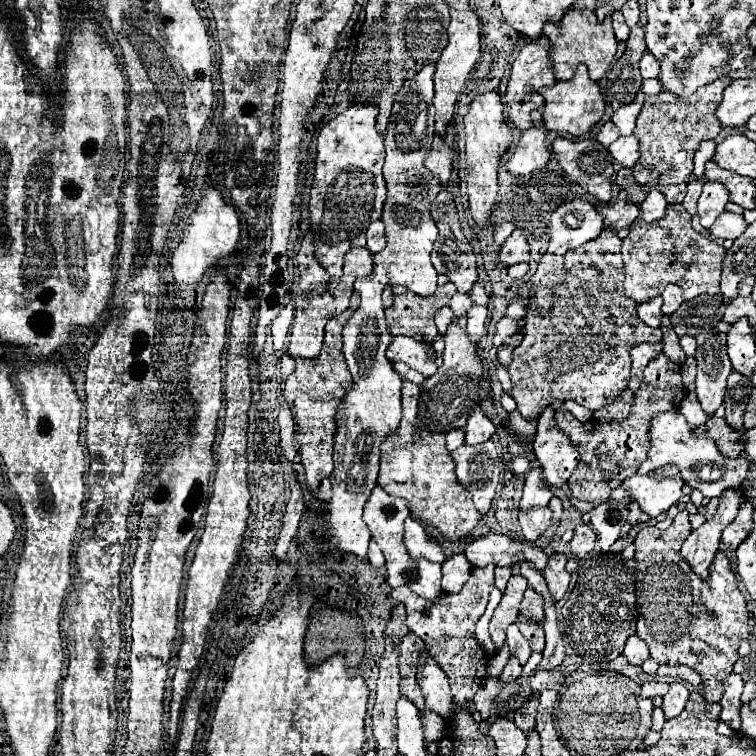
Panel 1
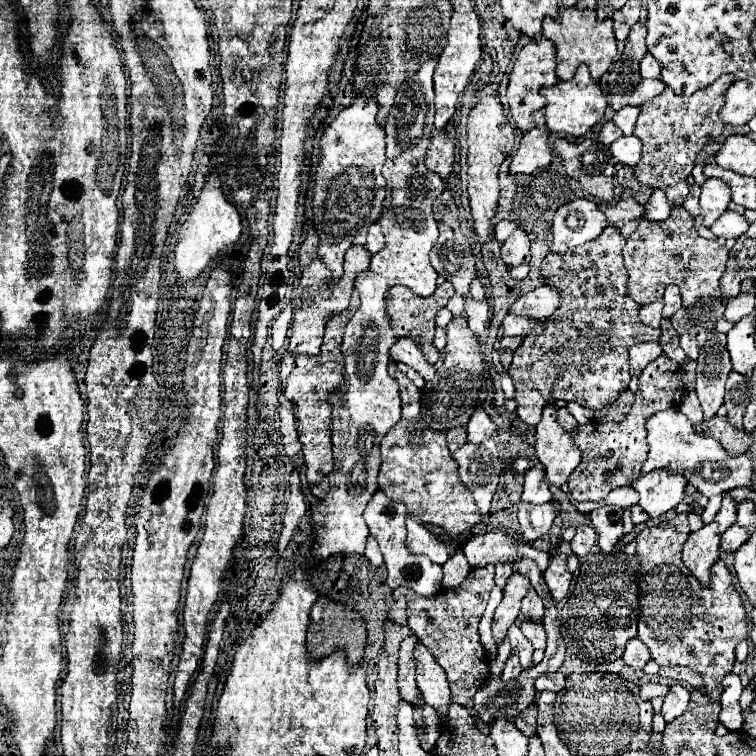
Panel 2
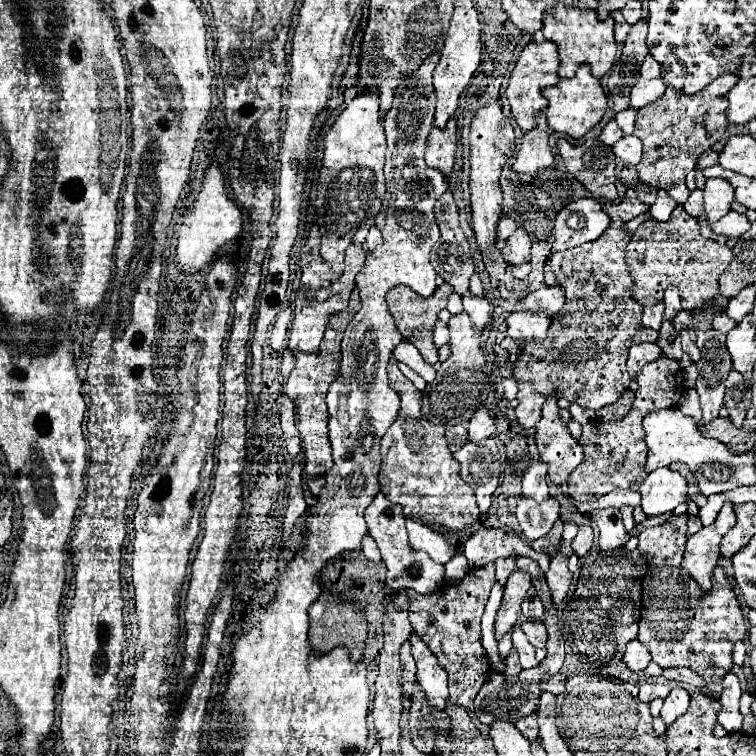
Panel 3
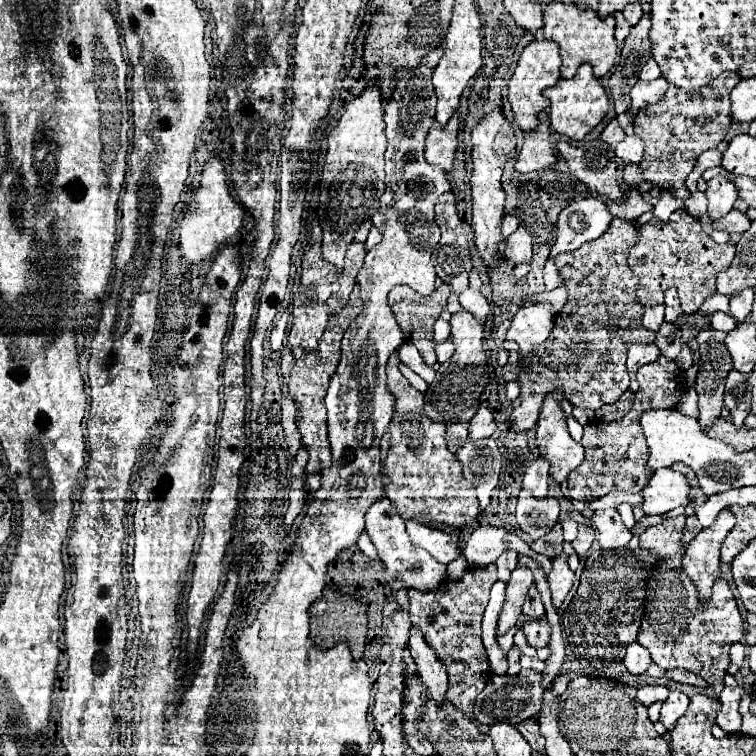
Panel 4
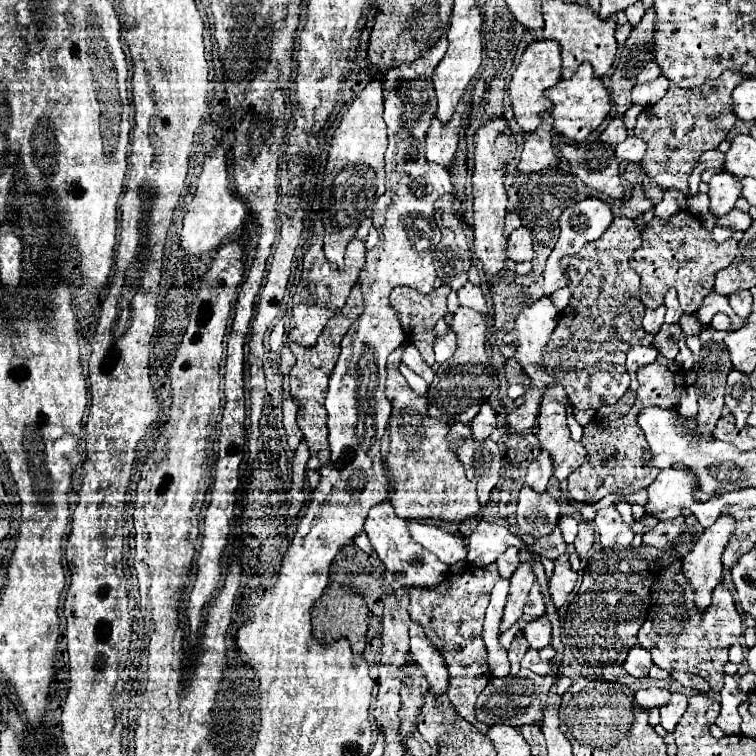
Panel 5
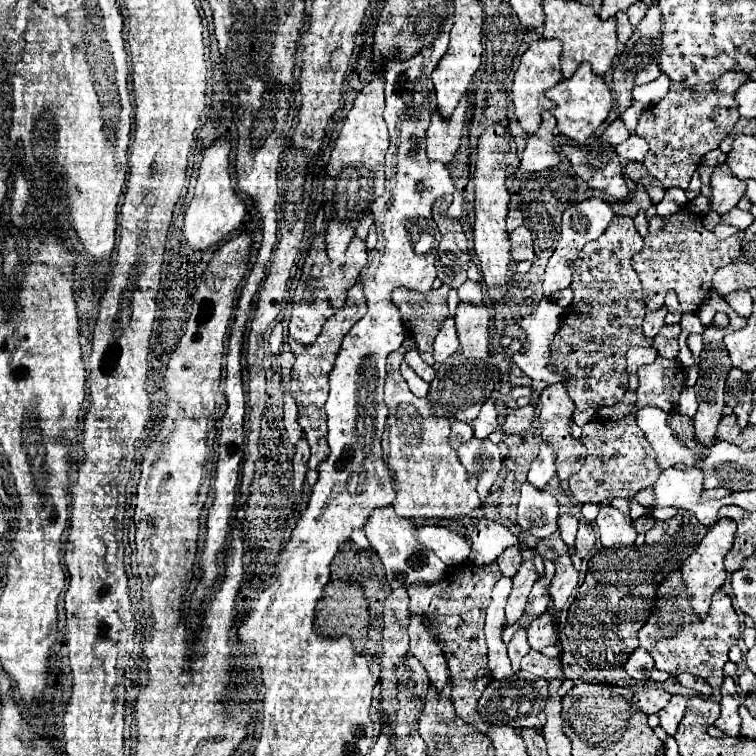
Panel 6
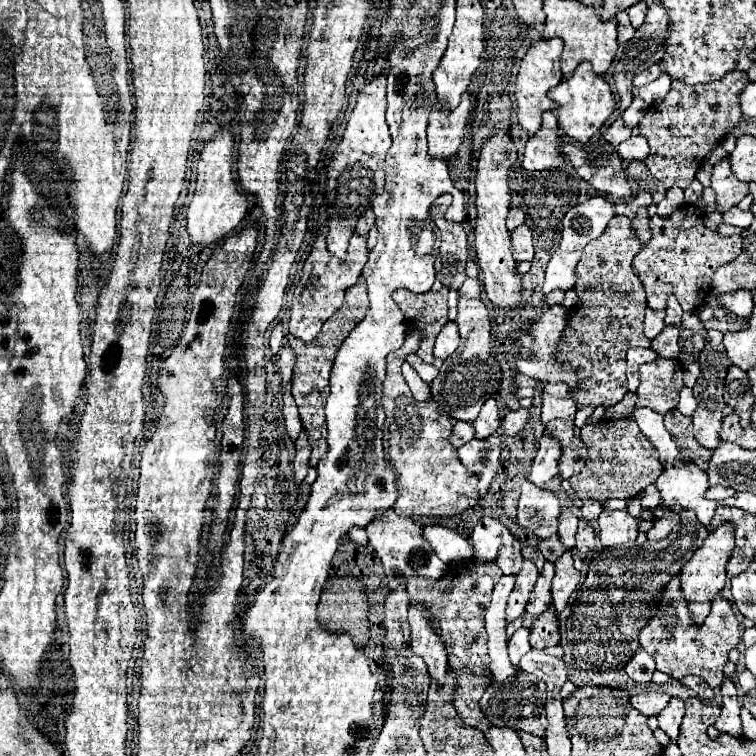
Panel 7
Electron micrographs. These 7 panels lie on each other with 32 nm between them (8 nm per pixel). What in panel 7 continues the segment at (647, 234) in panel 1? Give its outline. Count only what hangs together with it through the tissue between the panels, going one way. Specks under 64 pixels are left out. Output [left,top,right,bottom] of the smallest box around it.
[632,206,742,312]

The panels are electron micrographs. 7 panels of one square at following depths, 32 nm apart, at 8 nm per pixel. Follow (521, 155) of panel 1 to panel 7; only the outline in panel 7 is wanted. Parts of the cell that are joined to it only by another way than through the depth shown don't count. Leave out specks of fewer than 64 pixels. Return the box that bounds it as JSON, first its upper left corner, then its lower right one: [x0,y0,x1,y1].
[522,112,564,172]

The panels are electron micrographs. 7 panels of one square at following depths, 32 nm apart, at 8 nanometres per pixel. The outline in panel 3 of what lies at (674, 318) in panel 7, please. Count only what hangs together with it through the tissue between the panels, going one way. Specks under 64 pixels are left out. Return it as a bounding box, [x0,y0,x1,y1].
[664,286,680,320]

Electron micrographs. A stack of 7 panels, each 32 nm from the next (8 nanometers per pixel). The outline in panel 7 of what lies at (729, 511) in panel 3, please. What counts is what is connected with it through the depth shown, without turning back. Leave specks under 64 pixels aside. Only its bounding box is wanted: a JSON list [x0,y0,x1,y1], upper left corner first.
[680,522,734,624]

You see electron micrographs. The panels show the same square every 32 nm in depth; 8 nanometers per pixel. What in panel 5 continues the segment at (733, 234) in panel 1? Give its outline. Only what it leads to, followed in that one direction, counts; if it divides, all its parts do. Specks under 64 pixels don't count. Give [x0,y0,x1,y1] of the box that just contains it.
[716,210,752,232]

